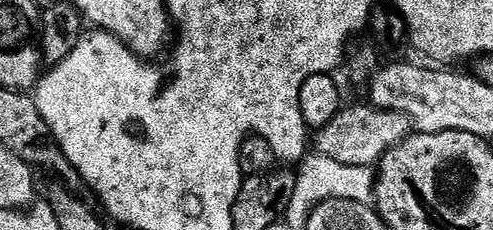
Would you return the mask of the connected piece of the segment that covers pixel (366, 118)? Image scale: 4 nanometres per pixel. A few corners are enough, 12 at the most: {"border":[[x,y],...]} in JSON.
{"border":[[341,106],[315,128],[314,151],[375,168],[410,134],[408,118]]}

